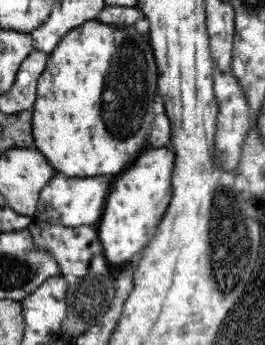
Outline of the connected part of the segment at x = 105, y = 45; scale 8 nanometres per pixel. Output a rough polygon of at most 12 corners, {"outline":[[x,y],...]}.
{"outline":[[89,20],[37,79],[33,147],[59,175],[148,149],[149,33]]}

